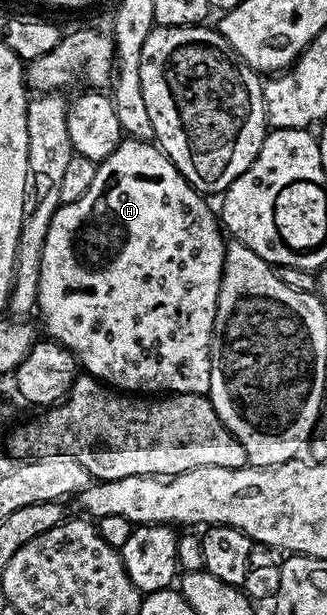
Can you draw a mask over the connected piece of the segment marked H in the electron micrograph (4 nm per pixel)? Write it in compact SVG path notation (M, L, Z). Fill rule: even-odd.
M125 138L106 160L98 163L95 179L91 186L87 186L87 194L83 194L83 198L75 198L75 202L62 204L55 210L51 224L47 226L46 241L43 242L36 311L39 316L41 312L40 323L43 325L44 335L62 344L77 359L78 365L102 384L125 394L190 392L203 396L208 393L211 386L209 343L213 337L215 306L219 298L221 275L225 269L227 236L219 223L218 213L214 209L212 212L205 200L208 199L189 185L187 178L183 178L181 171L169 161L167 154L156 143Z

